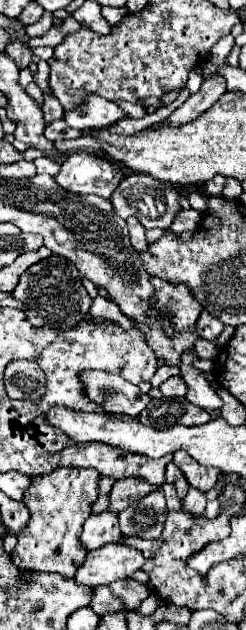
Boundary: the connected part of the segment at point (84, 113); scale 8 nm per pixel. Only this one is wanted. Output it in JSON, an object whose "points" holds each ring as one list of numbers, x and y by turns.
{"points":[[91,93,91,97,87,97,87,101,79,105,79,109,73,109,71,113,63,115,67,125,81,129,81,131,103,127,103,125,113,125,115,121,123,117,125,113,115,103,107,101,105,97,95,97,95,93]]}

